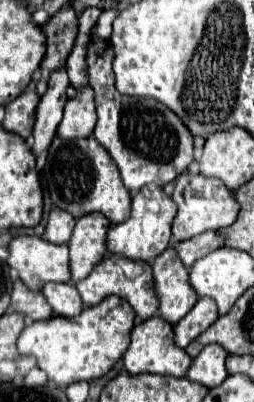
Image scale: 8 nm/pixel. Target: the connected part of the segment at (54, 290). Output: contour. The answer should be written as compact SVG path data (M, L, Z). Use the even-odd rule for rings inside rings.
M49 282L49 284L45 284L43 294L45 294L47 302L51 304L51 308L53 308L53 312L57 316L75 318L83 310L81 296L79 296L77 288L71 286L71 284L55 284L55 282Z

